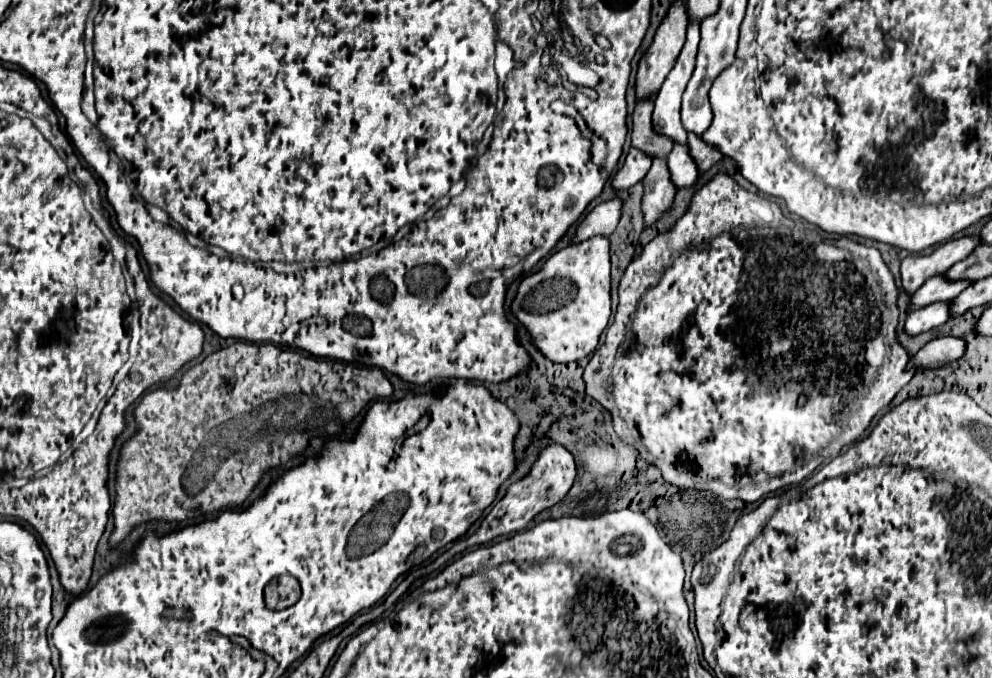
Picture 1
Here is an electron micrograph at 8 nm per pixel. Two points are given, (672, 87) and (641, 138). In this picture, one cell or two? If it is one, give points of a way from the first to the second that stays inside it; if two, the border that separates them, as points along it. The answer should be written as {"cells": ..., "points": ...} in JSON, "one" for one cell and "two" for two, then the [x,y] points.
{"cells":"two","points":[[655,96],[655,107],[652,115],[653,128],[656,130],[656,133],[661,133],[663,136],[667,136],[669,140],[672,140],[673,144]]}

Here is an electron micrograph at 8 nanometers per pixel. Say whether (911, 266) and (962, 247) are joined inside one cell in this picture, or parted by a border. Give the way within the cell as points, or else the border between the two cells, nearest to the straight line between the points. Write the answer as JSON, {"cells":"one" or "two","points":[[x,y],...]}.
{"cells":"one","points":[[936,262]]}

